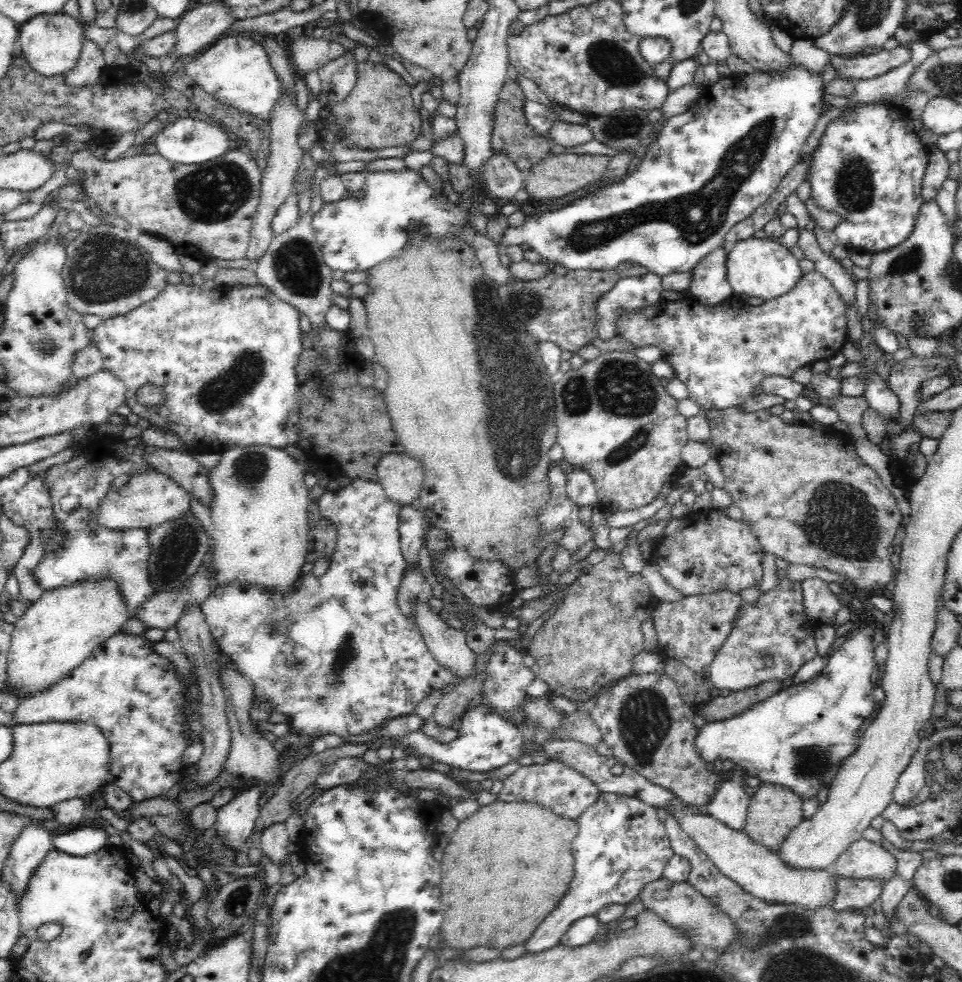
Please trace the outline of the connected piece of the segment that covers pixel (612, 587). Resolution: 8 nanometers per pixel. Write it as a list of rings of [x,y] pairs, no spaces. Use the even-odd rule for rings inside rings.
[[[622,551],[609,552],[598,564],[585,566],[576,581],[566,587],[564,598],[558,601],[556,610],[535,633],[528,653],[536,661],[537,677],[549,686],[549,694],[563,694],[572,702],[586,700],[600,686],[614,678],[628,676],[634,658],[645,652],[642,624],[651,620],[657,602],[650,587],[640,574],[630,574],[622,562]]]

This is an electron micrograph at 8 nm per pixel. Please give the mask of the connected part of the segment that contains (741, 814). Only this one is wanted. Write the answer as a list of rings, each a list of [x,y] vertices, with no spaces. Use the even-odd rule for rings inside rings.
[[[730,777],[721,782],[709,803],[694,807],[684,805],[683,809],[688,809],[693,815],[710,815],[728,828],[742,831],[751,798],[744,783],[745,777]]]

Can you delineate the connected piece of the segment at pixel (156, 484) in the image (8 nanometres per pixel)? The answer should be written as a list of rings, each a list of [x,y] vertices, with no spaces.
[[[152,470],[142,476],[134,476],[117,493],[109,491],[102,500],[102,506],[94,512],[98,524],[114,529],[144,528],[151,529],[153,526],[176,520],[186,516],[190,510],[191,496],[180,488],[168,475]]]

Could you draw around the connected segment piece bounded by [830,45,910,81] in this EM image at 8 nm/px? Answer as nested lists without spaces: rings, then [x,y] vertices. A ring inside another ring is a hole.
[[[899,45],[893,51],[880,50],[872,55],[850,57],[830,56],[831,65],[840,80],[866,80],[886,74],[910,59],[908,51]]]

